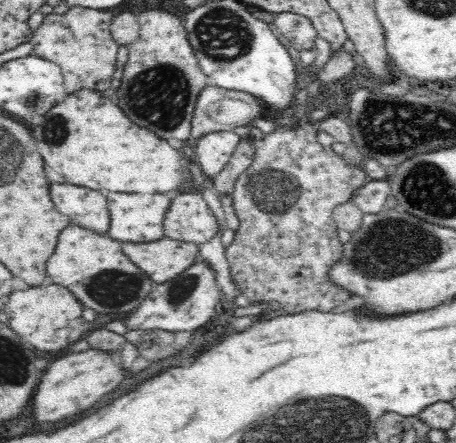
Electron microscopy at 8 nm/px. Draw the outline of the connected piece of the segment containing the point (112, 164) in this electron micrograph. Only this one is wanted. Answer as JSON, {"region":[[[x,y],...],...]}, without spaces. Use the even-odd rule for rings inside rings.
{"region":[[[82,88],[36,121],[31,134],[45,164],[65,176],[67,182],[93,190],[137,194],[177,190],[184,181],[183,153],[171,148],[147,128],[133,124],[113,102],[115,100],[109,100],[101,91]]]}

